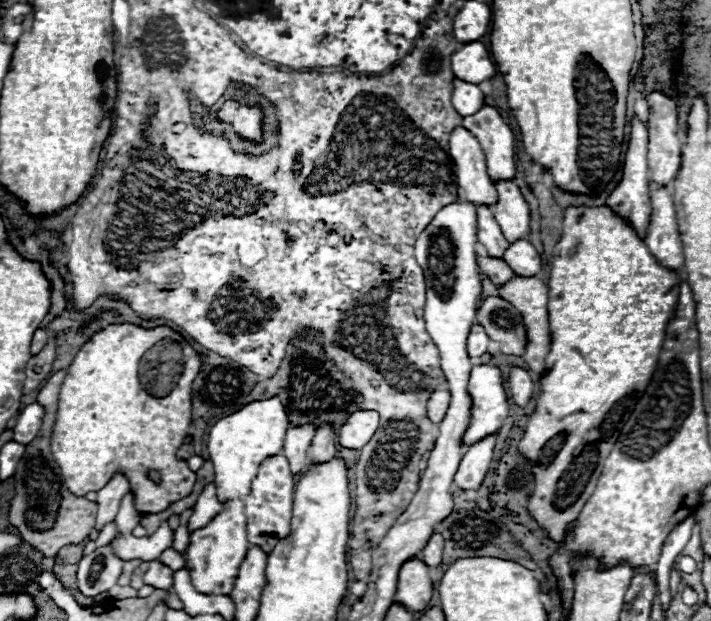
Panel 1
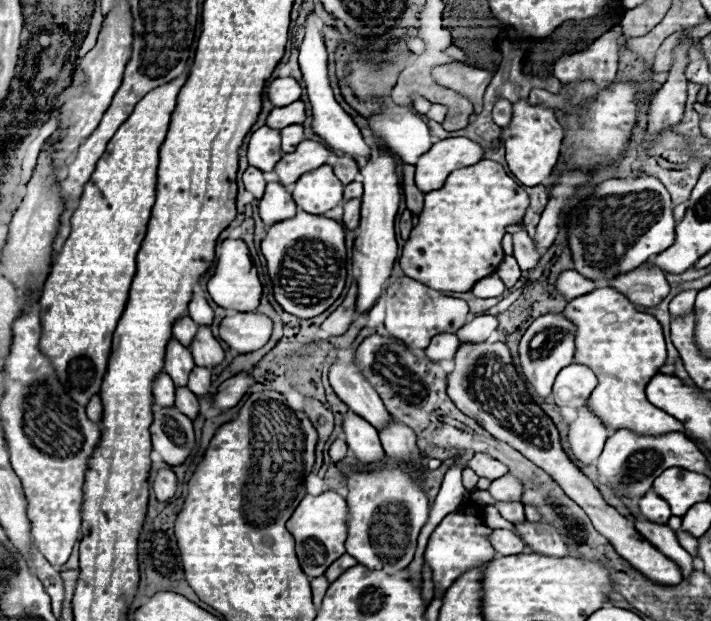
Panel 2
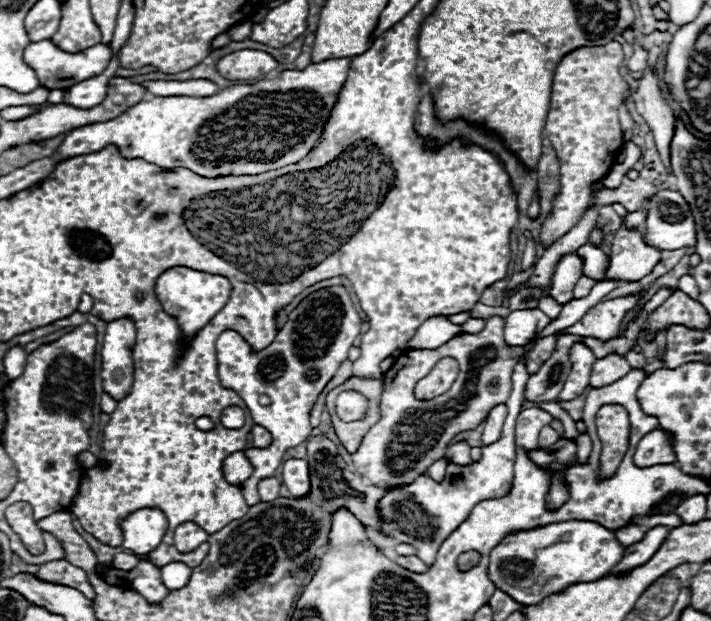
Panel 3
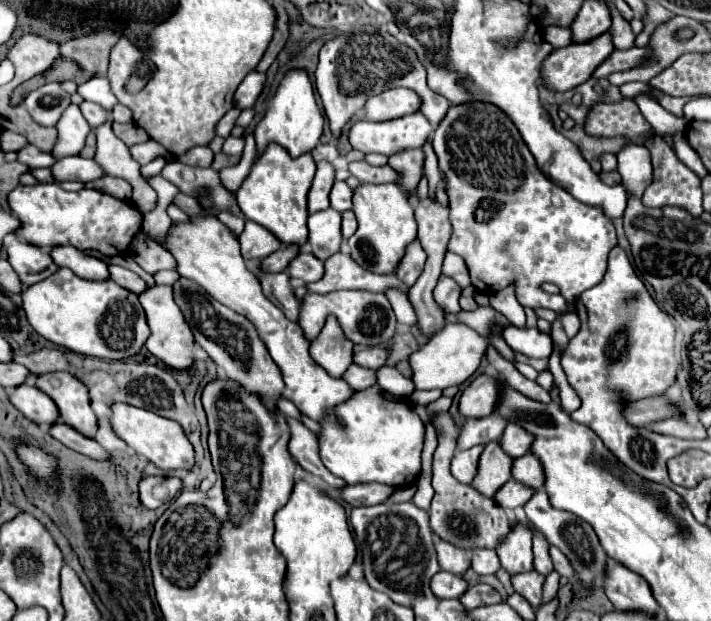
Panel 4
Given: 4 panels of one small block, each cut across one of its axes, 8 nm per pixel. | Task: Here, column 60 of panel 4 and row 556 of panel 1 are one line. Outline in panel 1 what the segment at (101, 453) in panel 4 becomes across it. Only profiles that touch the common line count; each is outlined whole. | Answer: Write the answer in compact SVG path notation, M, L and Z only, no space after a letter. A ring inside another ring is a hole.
M434 534L430 538L430 542L426 544L426 548L422 550L420 558L426 566L430 568L436 568L440 562L442 562L442 552L444 552L444 538L440 534Z

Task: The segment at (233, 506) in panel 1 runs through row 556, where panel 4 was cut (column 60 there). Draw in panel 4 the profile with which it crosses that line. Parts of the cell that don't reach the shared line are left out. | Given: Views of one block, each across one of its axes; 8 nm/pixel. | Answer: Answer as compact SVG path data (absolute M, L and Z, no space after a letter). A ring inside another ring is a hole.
M20 184L8 194L8 206L20 220L16 234L34 246L52 248L56 244L70 244L78 250L98 250L104 256L116 256L128 250L132 236L142 226L142 214L130 202L88 188L66 192L58 184Z

